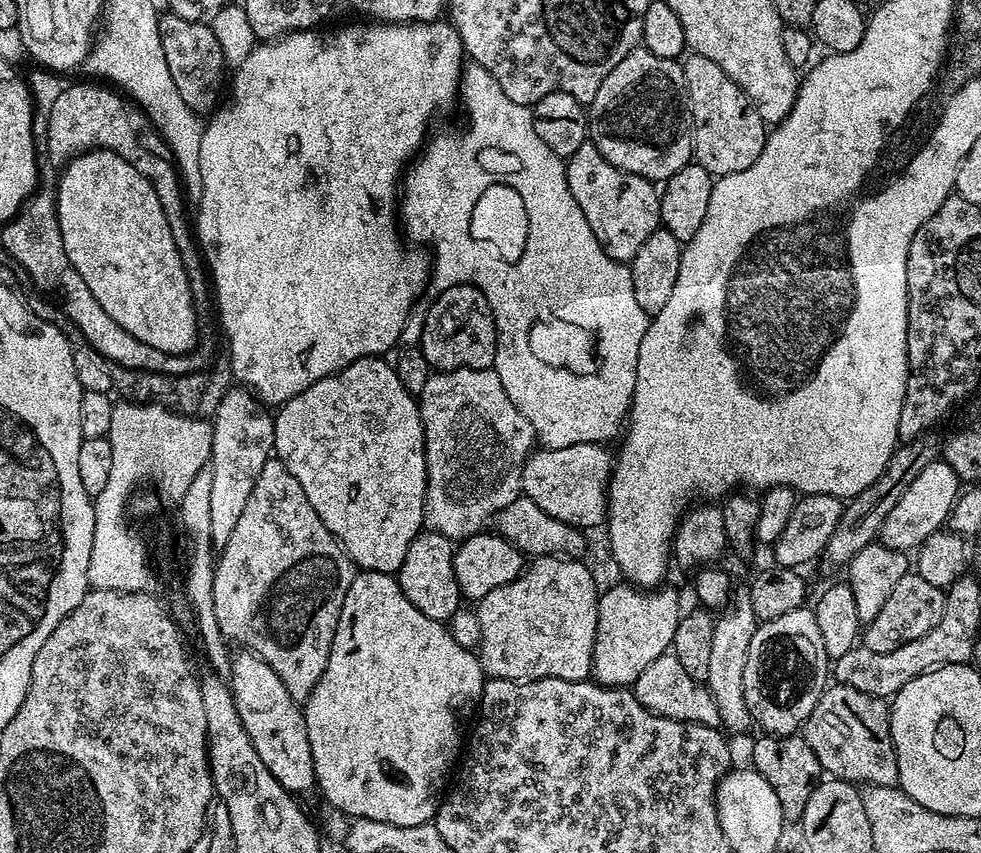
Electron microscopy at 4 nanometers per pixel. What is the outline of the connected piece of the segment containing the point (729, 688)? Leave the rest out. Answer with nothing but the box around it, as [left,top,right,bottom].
[706,591,758,733]

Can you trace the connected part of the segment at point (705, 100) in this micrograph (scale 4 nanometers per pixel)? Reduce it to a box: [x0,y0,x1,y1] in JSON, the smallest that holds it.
[682,54,766,178]

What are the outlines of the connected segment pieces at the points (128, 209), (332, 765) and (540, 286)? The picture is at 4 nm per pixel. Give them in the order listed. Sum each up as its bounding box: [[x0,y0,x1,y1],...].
[[56,148,198,354],[302,571,486,826],[398,62,650,448]]

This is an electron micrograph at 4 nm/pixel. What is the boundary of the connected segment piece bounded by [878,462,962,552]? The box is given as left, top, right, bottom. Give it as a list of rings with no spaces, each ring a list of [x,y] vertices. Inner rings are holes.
[[[943,462],[927,464],[922,474],[918,474],[918,478],[910,482],[902,498],[894,502],[894,510],[886,514],[886,522],[882,522],[880,527],[879,543],[897,548],[900,552],[919,548],[922,542],[926,542],[926,538],[930,538],[930,534],[941,531],[949,523],[952,507],[956,505],[961,491],[962,482],[949,464]]]

